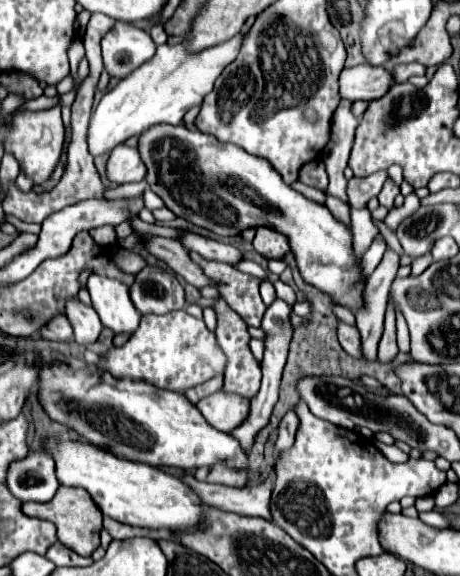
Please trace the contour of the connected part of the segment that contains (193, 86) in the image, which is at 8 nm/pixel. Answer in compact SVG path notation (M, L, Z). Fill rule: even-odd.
M245 33L235 35L233 39L215 45L211 49L203 49L191 53L187 49L187 39L177 45L159 45L157 53L137 67L129 77L121 79L111 91L103 95L99 101L91 123L89 123L89 149L91 155L109 153L113 147L121 145L129 137L135 137L147 131L157 123L179 125L183 115L193 107L201 105L203 97L211 93L215 79L223 73L223 69L235 61Z

